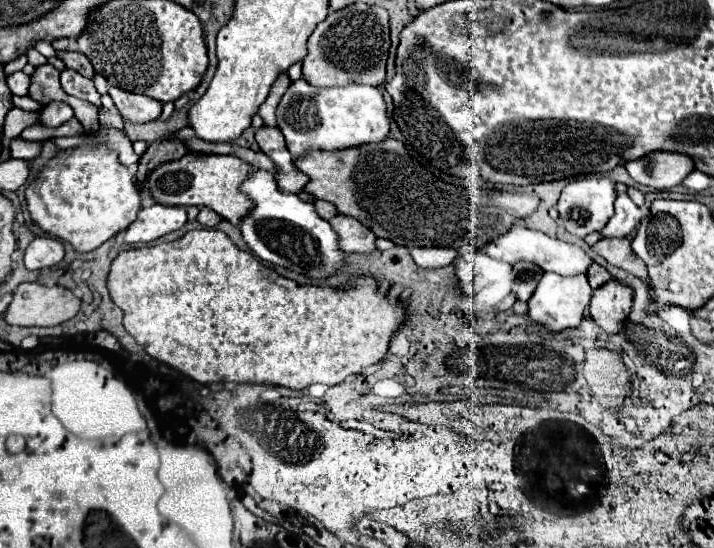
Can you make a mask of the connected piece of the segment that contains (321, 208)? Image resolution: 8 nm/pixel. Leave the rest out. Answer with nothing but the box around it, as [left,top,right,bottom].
[314,200,338,220]

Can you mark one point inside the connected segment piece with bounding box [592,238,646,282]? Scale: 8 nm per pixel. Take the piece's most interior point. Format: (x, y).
(618, 253)

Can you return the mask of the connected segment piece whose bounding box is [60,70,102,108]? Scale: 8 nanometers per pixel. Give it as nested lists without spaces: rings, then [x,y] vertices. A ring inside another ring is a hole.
[[[64,70],[60,80],[62,80],[62,88],[64,88],[66,94],[72,94],[72,96],[82,98],[82,100],[90,100],[98,108],[102,106],[100,104],[100,94],[96,92],[94,82],[90,78],[84,78],[78,72],[74,72],[74,70]]]

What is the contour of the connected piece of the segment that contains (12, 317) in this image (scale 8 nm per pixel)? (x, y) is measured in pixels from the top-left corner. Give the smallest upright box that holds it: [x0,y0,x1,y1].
[4,282,80,326]

